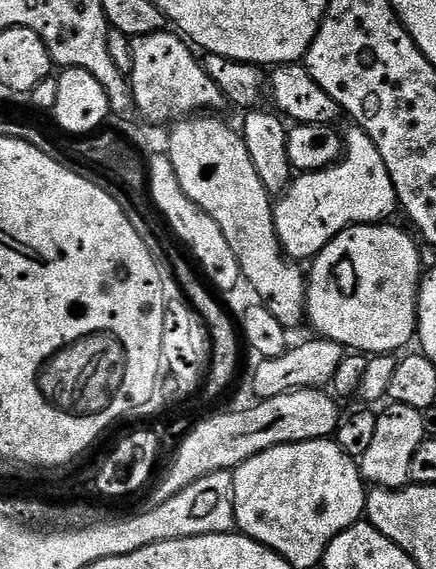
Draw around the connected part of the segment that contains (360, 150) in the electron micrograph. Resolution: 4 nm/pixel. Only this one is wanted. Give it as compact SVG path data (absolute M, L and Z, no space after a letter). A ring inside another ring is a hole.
M350 126L344 132L344 155L338 163L319 172L301 173L279 200L274 204L274 225L283 253L295 262L310 262L345 228L385 221L396 208L398 195L376 142L363 128Z

